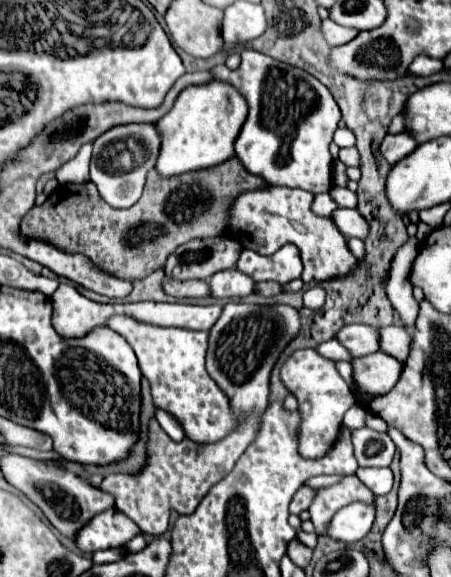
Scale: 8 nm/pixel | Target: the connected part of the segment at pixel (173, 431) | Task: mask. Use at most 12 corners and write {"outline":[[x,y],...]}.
{"outline":[[156,412],[156,420],[162,430],[174,440],[180,442],[182,430],[166,412]]}

